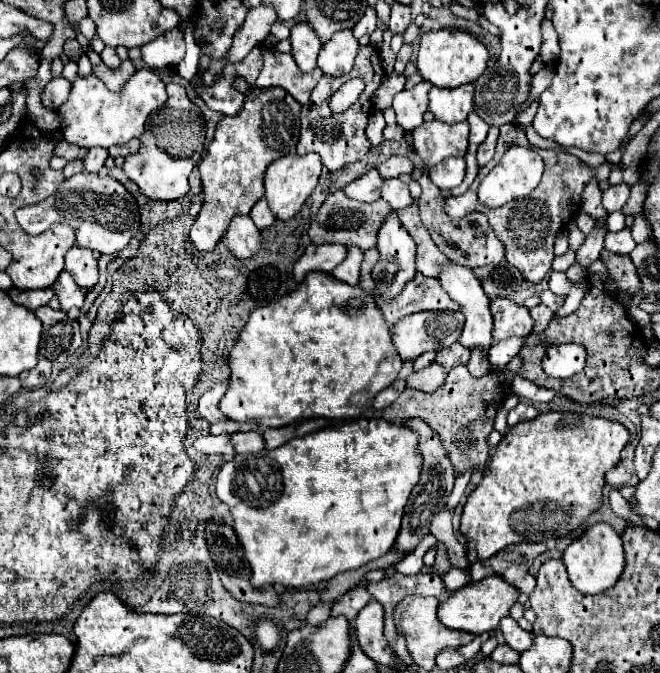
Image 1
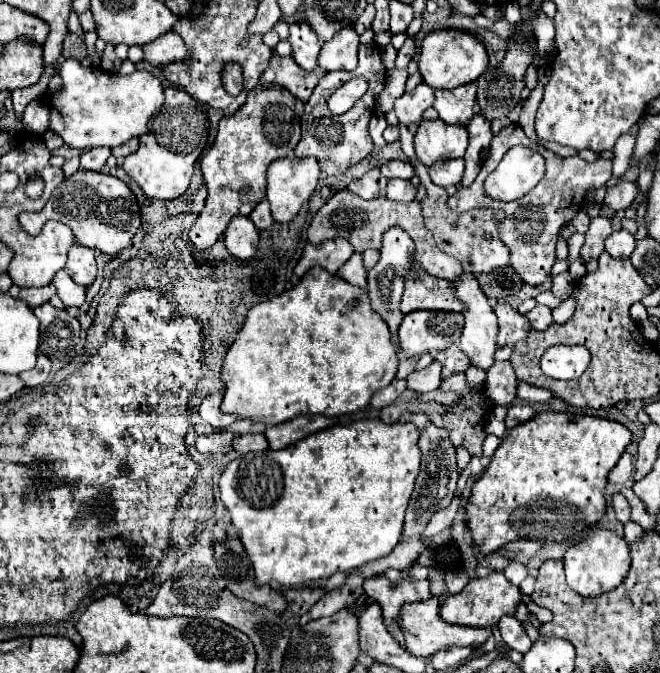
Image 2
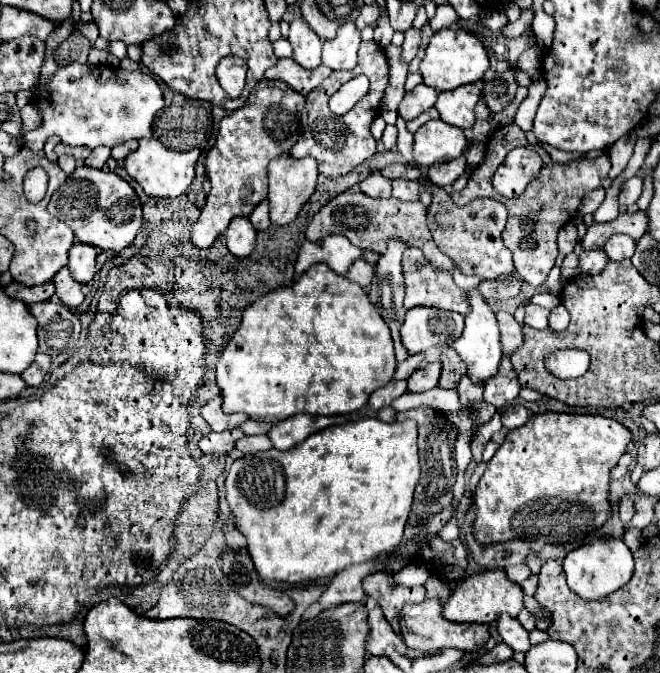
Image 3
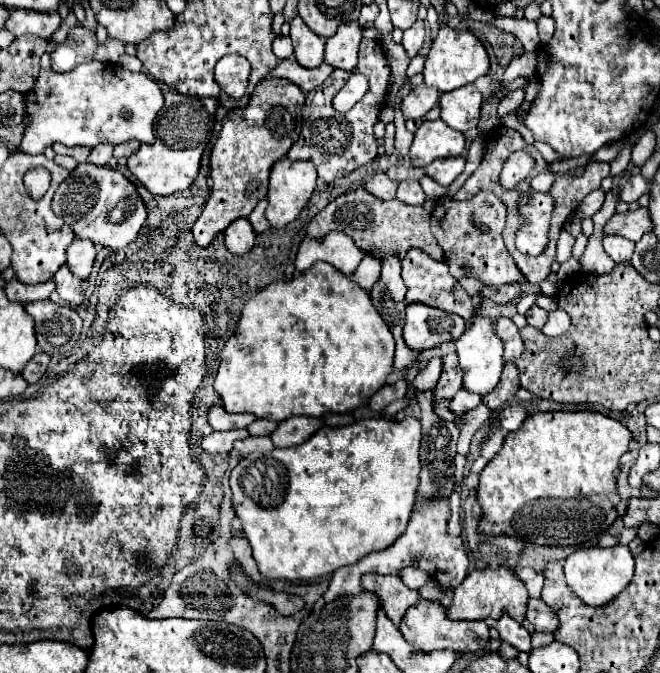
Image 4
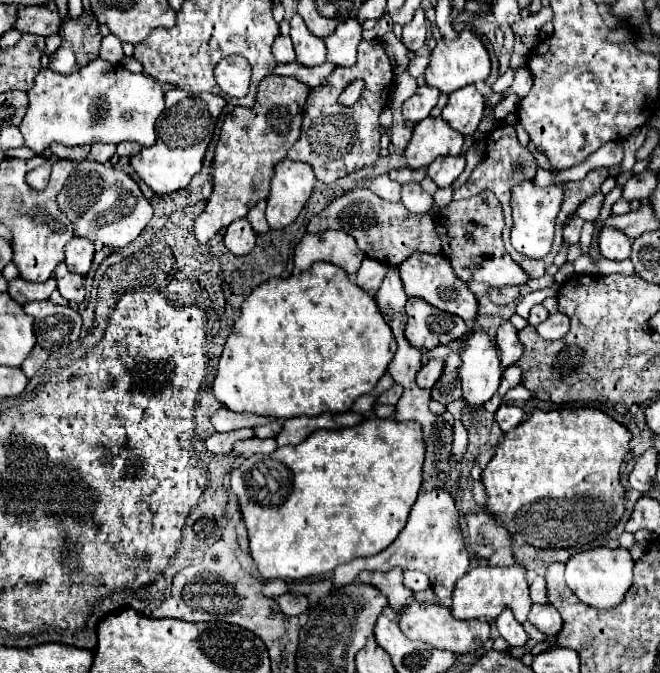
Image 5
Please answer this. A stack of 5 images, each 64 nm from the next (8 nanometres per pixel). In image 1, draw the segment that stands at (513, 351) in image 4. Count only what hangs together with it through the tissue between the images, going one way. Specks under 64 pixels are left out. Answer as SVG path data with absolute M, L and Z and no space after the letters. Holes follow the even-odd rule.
M494 298L490 308L494 316L494 342L510 336L528 336L532 332L534 322L524 306L518 306L506 298Z

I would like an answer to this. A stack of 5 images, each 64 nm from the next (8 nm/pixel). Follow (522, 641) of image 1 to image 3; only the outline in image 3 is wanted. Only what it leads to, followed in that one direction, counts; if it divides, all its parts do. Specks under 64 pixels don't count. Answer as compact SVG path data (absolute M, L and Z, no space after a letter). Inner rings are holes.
M500 616L498 624L498 634L500 638L514 650L514 652L528 652L530 650L530 640L528 640L528 630L512 616Z

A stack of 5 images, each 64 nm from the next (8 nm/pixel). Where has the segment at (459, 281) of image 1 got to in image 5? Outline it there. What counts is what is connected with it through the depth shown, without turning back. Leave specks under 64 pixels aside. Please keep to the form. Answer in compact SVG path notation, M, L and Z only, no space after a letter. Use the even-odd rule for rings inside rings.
M474 332L474 336L464 342L460 358L464 400L472 408L472 418L476 418L478 410L484 408L484 404L496 394L500 386L500 352L484 332Z

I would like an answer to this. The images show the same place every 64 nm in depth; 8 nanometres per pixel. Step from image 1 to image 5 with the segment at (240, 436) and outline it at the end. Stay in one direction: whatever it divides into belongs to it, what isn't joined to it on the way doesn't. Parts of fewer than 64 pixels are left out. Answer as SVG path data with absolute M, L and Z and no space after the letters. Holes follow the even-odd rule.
M250 438L250 440L242 440L242 442L236 442L234 444L234 452L236 454L242 454L242 456L252 456L252 454L270 454L278 448L276 440L270 438L270 440L260 440L260 438Z

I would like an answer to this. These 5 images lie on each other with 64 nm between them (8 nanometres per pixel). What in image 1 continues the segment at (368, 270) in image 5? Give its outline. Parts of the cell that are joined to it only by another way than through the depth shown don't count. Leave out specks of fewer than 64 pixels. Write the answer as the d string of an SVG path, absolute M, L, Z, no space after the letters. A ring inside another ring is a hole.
M350 246L346 260L334 268L332 276L350 286L356 286L360 282L360 262L362 262L362 250L356 246Z

